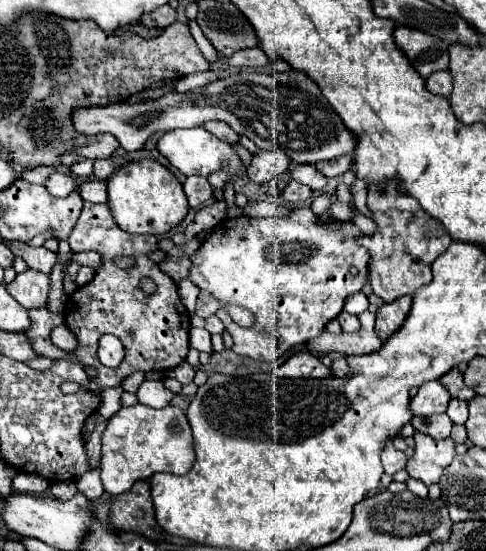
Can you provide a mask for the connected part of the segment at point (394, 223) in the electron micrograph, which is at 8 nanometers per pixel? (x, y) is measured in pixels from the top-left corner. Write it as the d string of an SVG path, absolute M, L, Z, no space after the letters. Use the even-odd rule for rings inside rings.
M394 179L388 181L384 189L380 189L378 185L368 187L368 209L376 223L376 231L372 235L358 237L356 241L370 251L368 277L374 293L386 303L392 303L404 295L416 293L418 287L430 283L430 265L448 249L452 239L434 217L424 213L414 197L398 191L398 183ZM424 227L430 227L430 237L424 235Z

